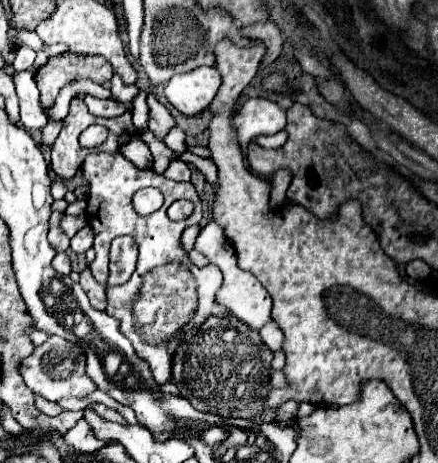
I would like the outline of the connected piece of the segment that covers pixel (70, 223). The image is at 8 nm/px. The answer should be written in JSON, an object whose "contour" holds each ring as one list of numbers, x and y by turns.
{"contour":[[66,216,61,220,61,228,69,238,72,238,82,226,86,226,86,218,84,216]]}

